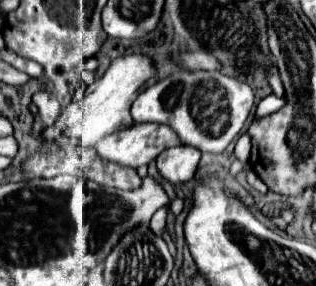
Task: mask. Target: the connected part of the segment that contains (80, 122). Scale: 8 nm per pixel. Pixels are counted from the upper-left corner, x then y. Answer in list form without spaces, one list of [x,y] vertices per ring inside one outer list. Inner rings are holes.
[[[126,54],[112,60],[104,76],[96,80],[96,90],[92,90],[92,84],[86,86],[84,90],[78,88],[74,100],[68,106],[64,106],[60,114],[60,124],[64,128],[64,134],[80,140],[84,146],[94,146],[104,136],[130,128],[132,126],[130,106],[136,100],[136,92],[154,76],[156,76],[156,64],[146,54]]]

